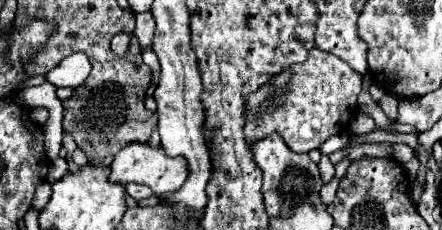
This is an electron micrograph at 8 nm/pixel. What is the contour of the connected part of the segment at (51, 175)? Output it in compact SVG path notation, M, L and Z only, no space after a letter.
M57 157L51 162L46 180L54 183L68 173L68 163L65 158Z

